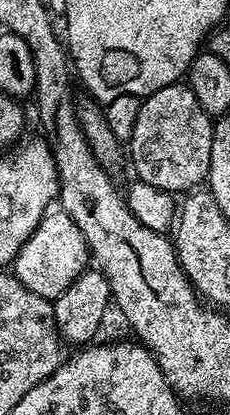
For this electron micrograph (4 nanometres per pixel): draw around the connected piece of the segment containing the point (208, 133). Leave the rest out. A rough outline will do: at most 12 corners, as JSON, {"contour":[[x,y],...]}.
{"contour":[[177,81],[140,104],[135,178],[173,193],[210,169],[213,116]]}

